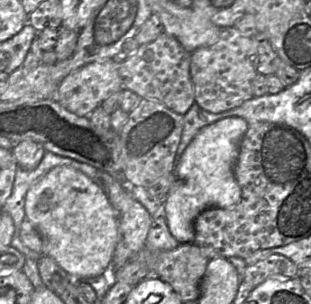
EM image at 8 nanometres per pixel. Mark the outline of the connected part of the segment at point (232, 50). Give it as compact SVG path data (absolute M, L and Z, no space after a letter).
M234 27L223 28L215 44L200 47L190 54L194 100L207 112L225 112L253 98L251 84L257 73L255 44Z

